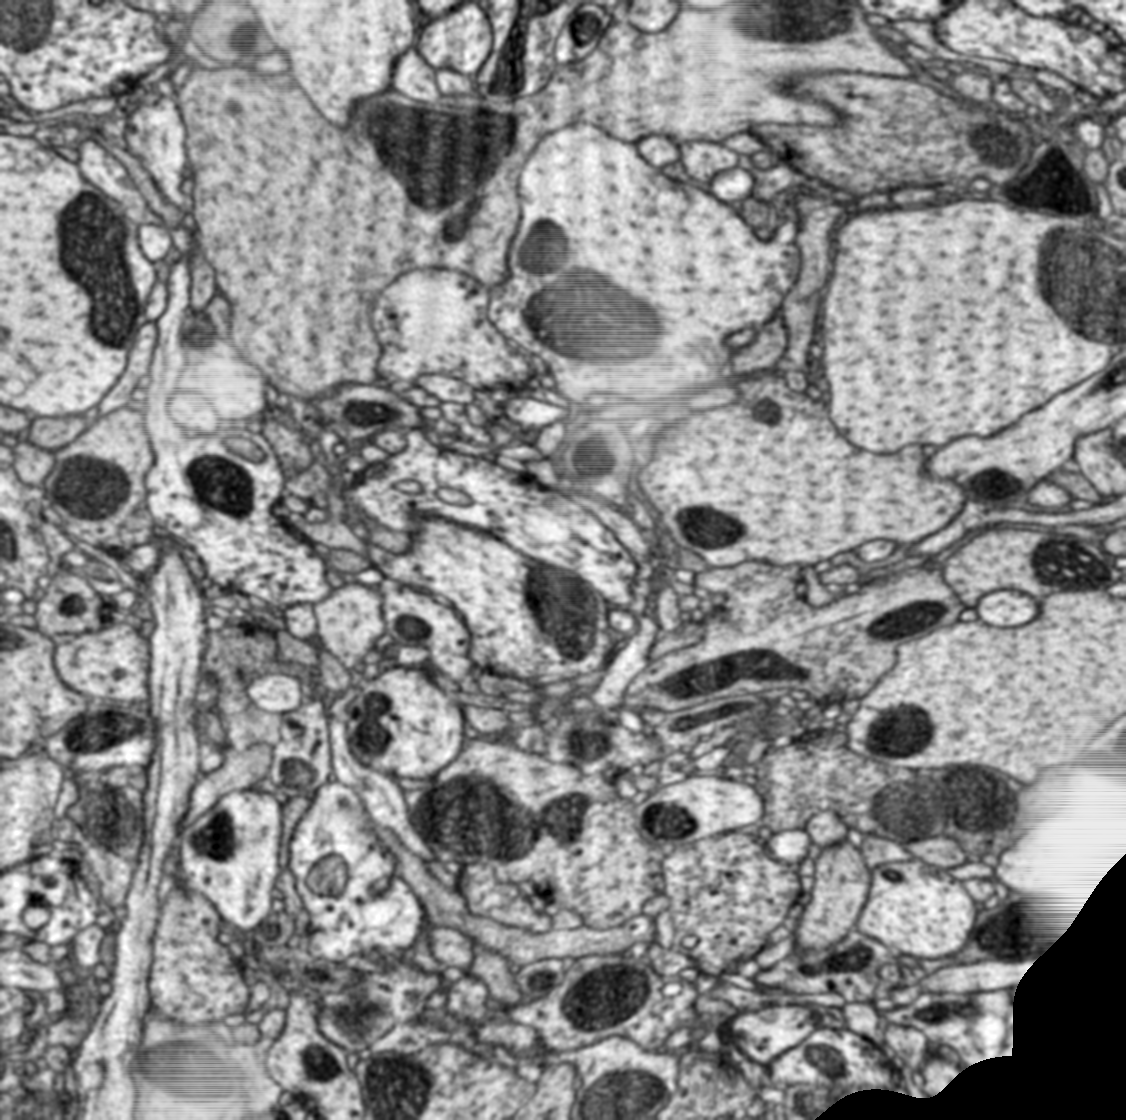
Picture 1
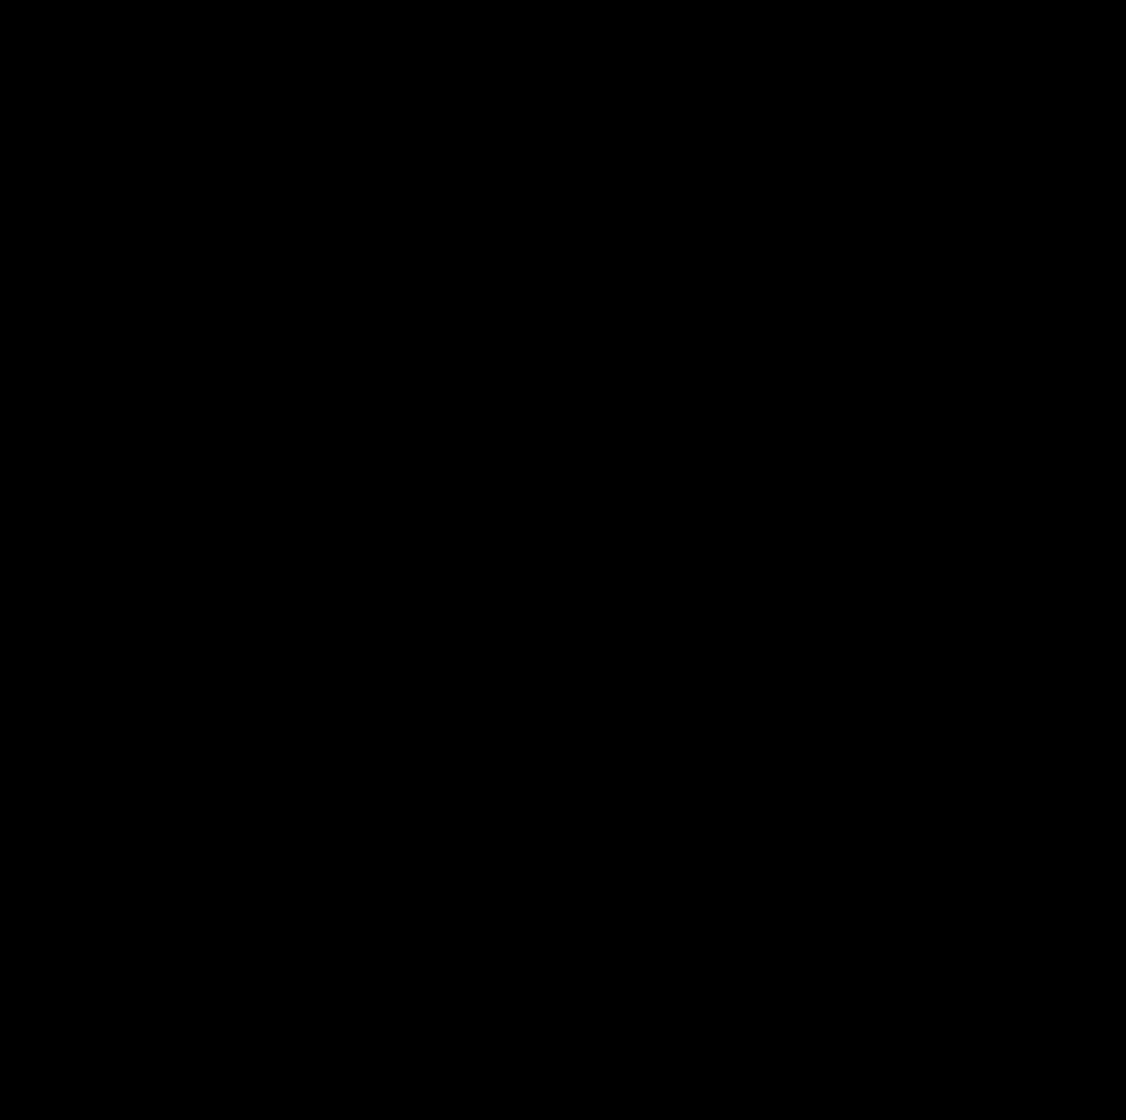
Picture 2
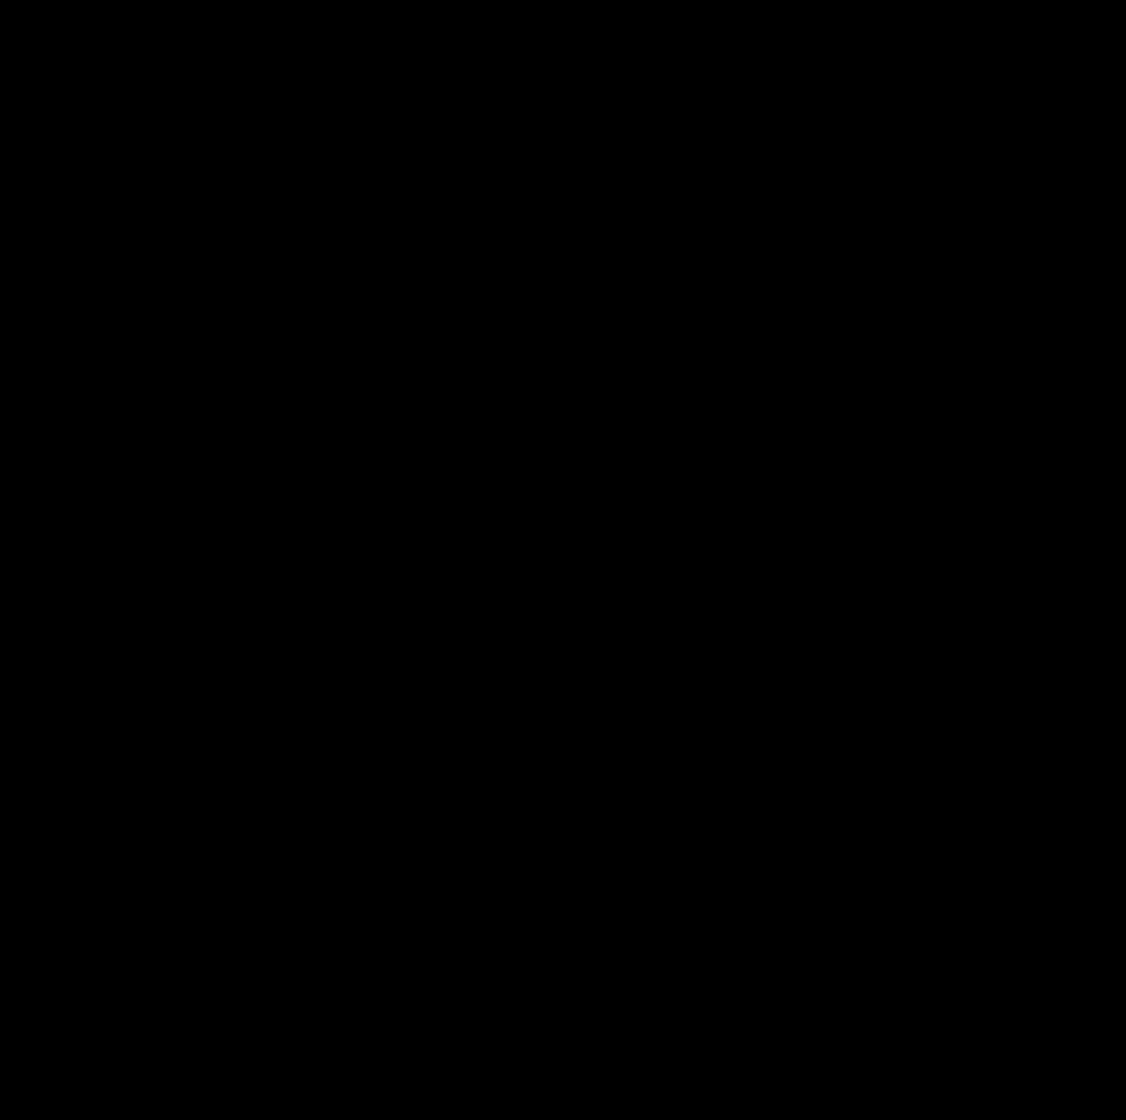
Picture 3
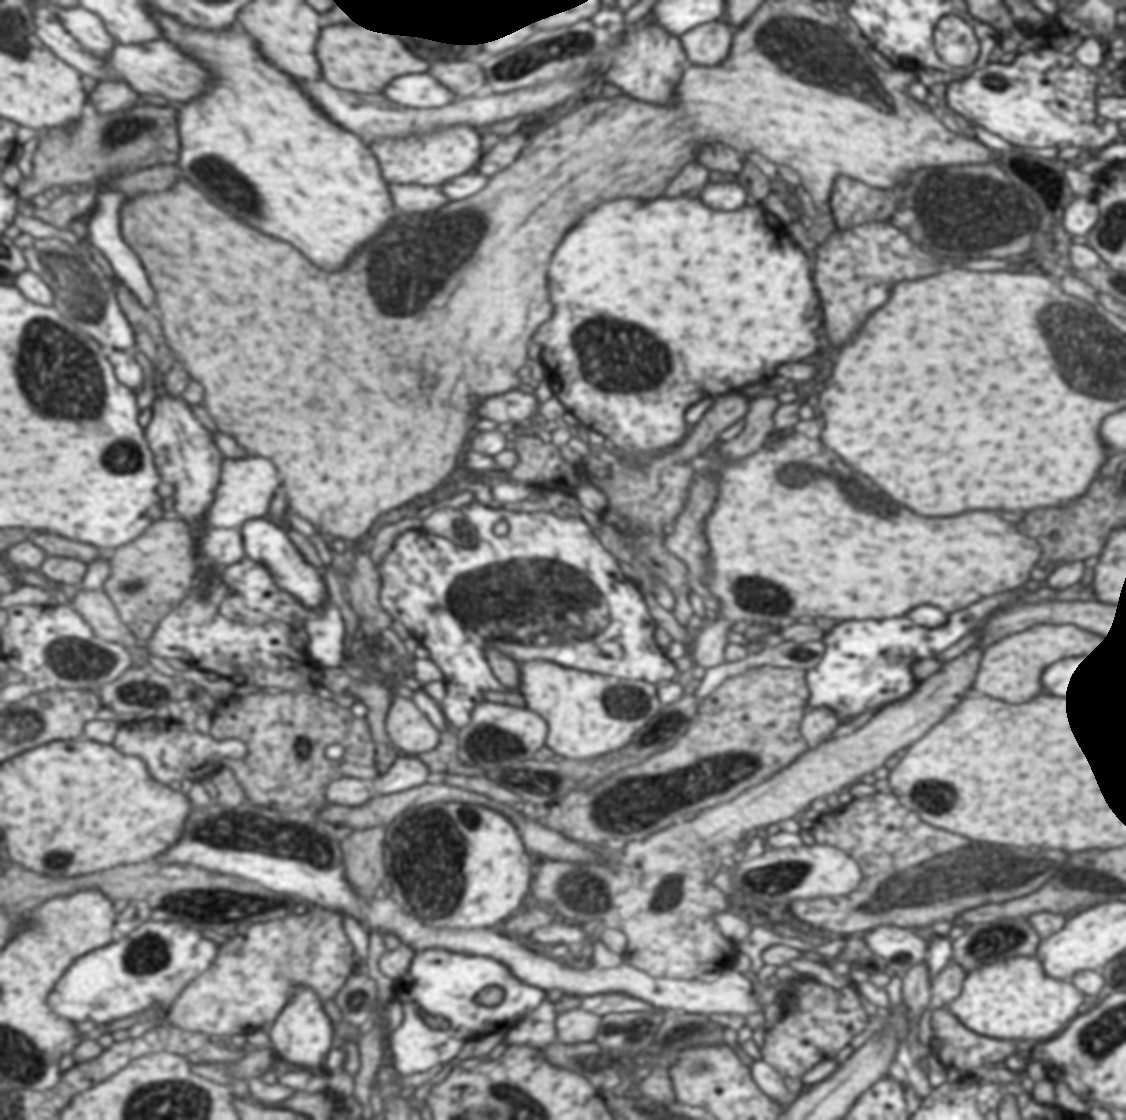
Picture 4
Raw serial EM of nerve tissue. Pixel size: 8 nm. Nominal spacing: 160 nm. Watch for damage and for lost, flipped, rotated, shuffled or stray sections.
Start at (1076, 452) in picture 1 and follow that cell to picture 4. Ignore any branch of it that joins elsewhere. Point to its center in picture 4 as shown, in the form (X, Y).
(1118, 579)

